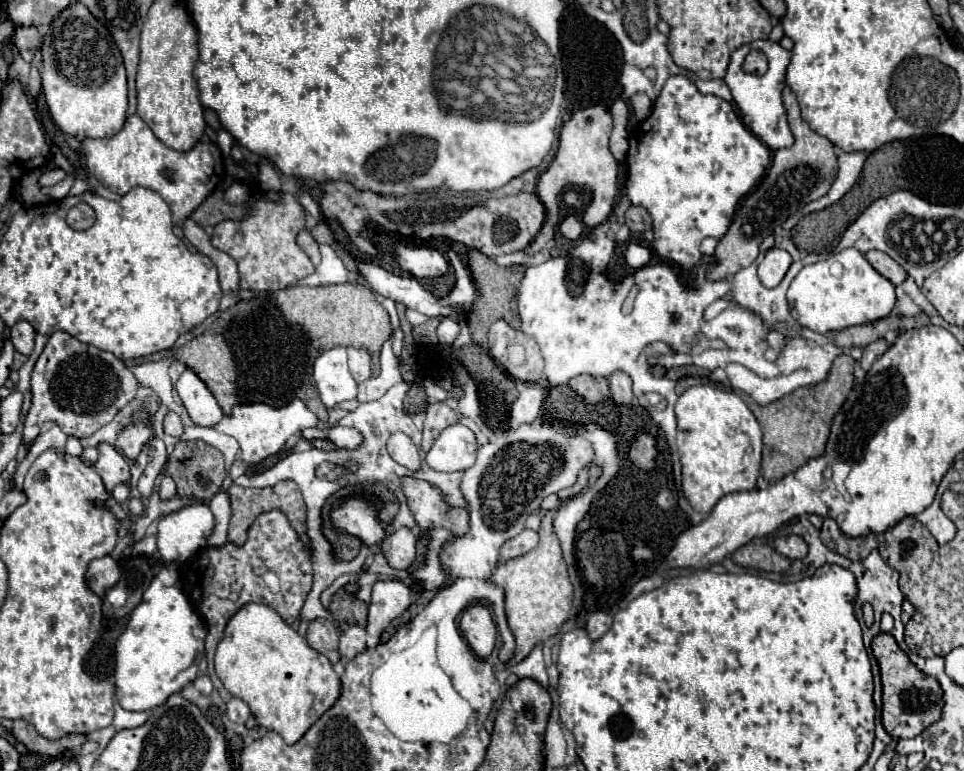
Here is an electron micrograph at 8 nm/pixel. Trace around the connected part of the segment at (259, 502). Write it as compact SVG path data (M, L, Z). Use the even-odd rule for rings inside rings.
M281 481L279 485L273 485L273 487L263 487L263 489L247 489L247 487L239 487L239 485L231 485L227 489L227 493L231 495L231 507L233 507L233 515L231 515L231 521L229 521L229 537L227 541L235 543L235 545L243 545L245 539L247 539L247 529L251 527L251 523L255 521L257 515L261 513L267 513L267 511L281 511L287 515L291 527L297 531L299 539L303 541L305 549L311 553L311 541L307 537L307 523L305 523L305 517L307 517L307 507L305 507L305 501L303 501L303 495L299 493L297 485L293 481Z

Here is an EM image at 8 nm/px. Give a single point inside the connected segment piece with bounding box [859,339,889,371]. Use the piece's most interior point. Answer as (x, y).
(877, 348)

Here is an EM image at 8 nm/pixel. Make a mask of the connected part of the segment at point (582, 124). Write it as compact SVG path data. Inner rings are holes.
M601 105L579 109L571 115L569 121L563 123L555 159L549 165L549 169L539 175L539 181L537 181L537 195L543 201L543 205L547 207L547 219L545 219L543 229L539 231L539 235L527 245L527 249L525 249L527 255L535 255L555 237L557 225L565 211L561 197L567 189L571 189L569 185L575 185L575 189L583 189L583 191L591 193L591 201L585 205L585 209L581 213L581 221L587 227L597 227L607 221L607 217L613 209L615 195L617 195L617 171L619 171L619 163L611 155L609 145L607 145L611 129L613 129L611 113Z

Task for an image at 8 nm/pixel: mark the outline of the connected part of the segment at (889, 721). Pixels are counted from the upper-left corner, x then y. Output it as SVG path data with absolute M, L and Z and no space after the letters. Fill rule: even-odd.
M879 633L871 643L873 655L881 667L883 681L883 727L893 739L917 737L929 725L939 721L943 711L943 689L939 681L921 669L917 669L907 653L899 649L895 637L891 633Z

